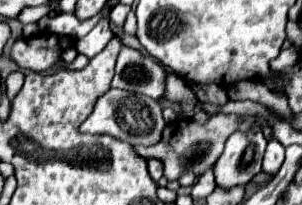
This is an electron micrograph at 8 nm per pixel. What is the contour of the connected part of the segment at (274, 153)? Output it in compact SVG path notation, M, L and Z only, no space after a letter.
M274 139L268 143L266 153L264 153L264 163L262 163L262 171L268 175L278 173L278 169L282 167L284 161L284 147Z

